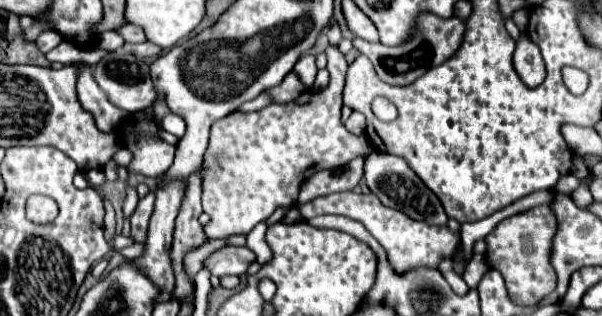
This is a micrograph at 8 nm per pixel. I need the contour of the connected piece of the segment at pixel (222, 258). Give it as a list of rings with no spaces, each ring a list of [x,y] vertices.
[[[222,247],[214,251],[204,267],[210,271],[210,275],[222,277],[222,275],[244,275],[246,267],[256,259],[256,255],[248,247]]]

